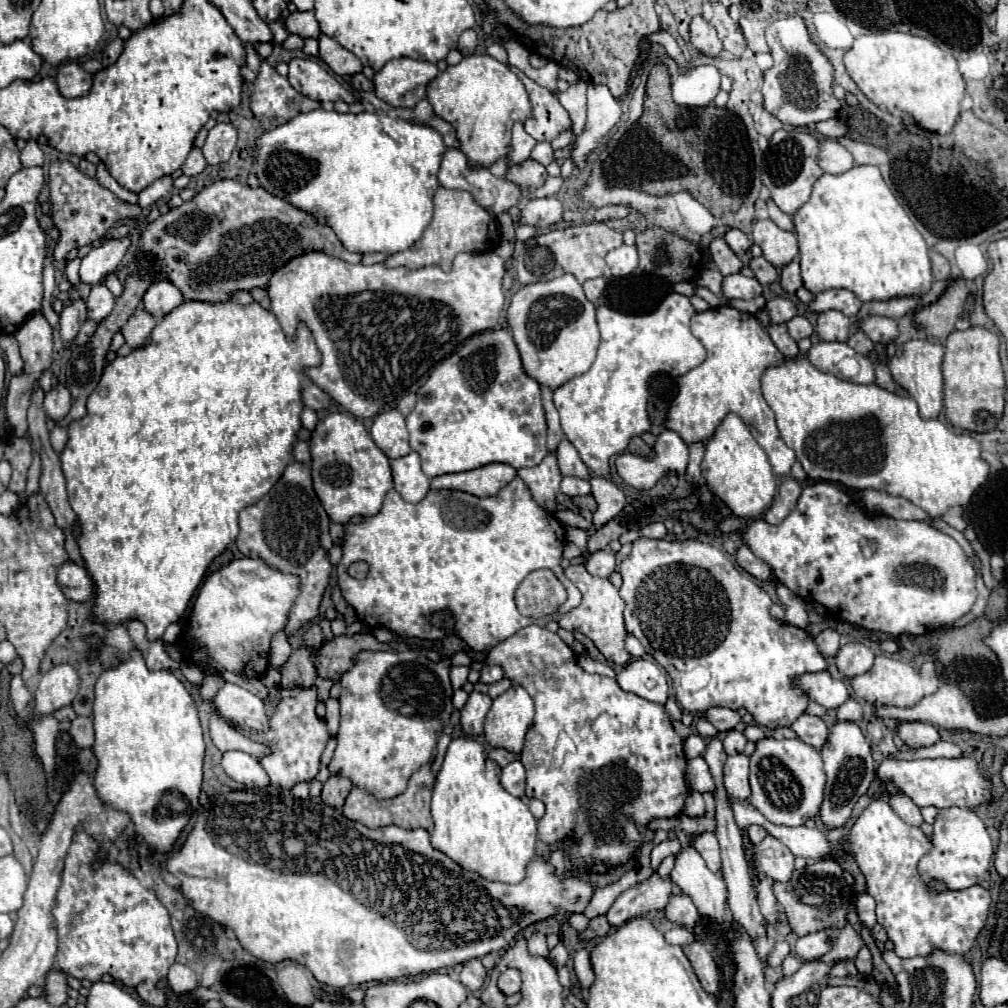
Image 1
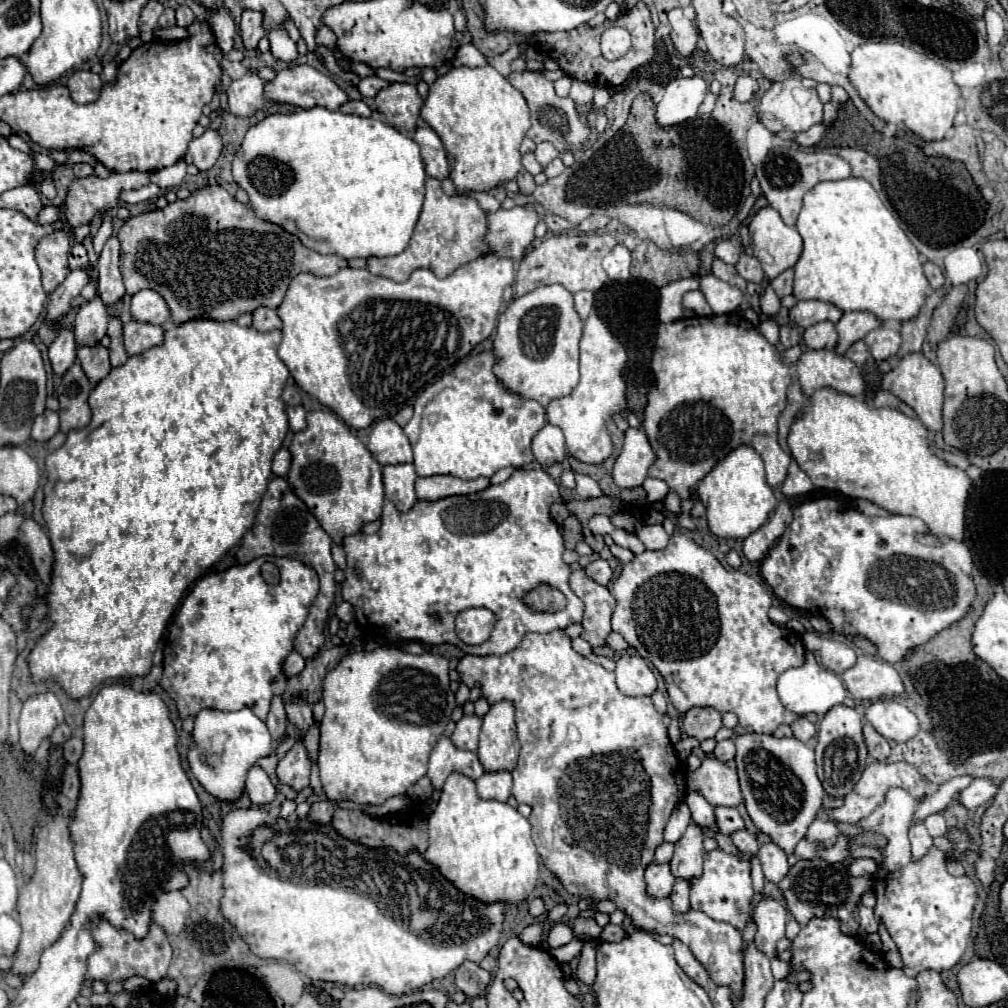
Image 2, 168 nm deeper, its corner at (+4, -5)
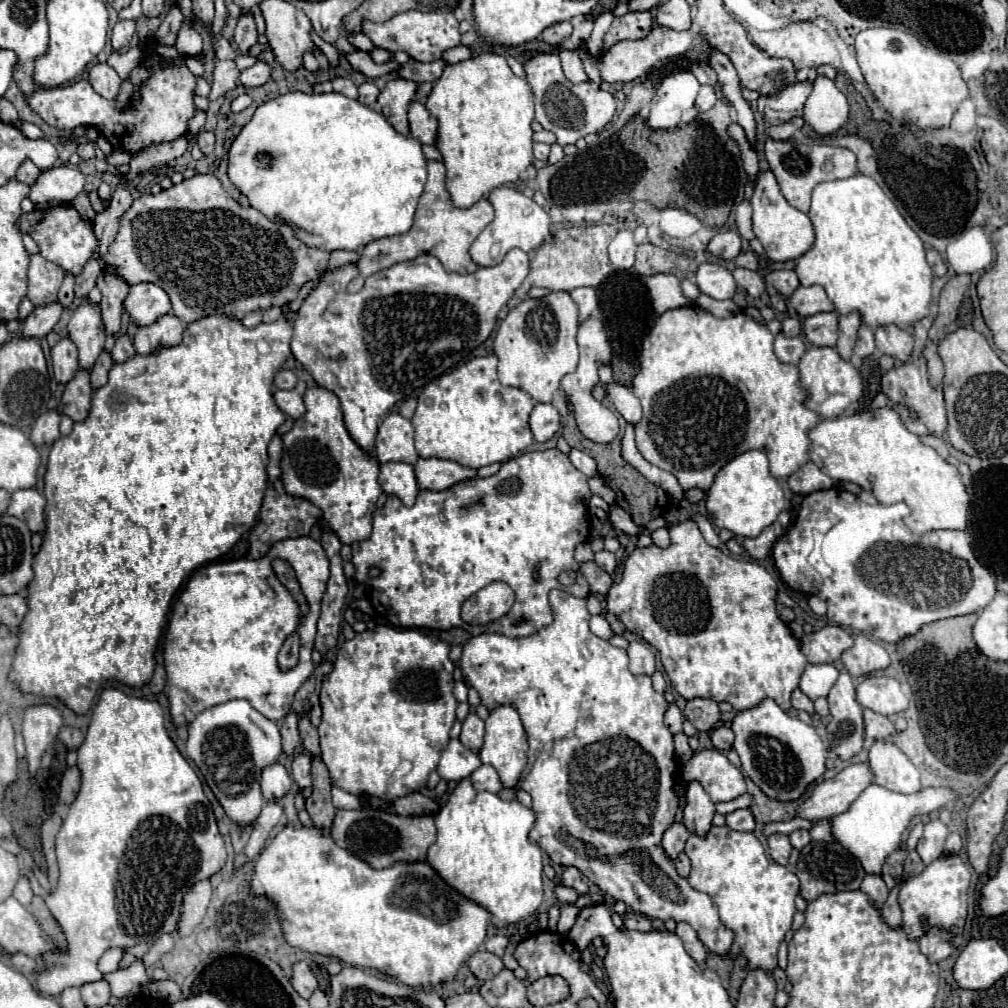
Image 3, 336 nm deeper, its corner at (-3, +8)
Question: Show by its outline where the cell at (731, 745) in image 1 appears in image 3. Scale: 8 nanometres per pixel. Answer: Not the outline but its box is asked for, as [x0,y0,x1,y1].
[711,727,735,751]

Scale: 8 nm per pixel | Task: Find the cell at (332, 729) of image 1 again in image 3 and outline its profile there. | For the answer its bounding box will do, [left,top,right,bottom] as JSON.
[333,787,361,809]

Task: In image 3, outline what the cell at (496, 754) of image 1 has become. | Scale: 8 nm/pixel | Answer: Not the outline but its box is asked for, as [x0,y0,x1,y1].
[441,739,481,783]

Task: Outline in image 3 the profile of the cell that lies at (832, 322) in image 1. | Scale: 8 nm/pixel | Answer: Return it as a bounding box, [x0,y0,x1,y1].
[803,313,837,347]

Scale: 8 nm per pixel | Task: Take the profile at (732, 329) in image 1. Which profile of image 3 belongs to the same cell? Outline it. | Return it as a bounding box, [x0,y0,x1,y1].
[631,305,819,491]

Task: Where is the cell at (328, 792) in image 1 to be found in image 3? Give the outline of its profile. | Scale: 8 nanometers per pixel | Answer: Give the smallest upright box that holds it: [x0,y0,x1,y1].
[305,757,335,835]

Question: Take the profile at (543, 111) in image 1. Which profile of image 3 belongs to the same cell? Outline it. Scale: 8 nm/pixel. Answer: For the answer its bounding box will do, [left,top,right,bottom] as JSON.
[525,53,615,147]

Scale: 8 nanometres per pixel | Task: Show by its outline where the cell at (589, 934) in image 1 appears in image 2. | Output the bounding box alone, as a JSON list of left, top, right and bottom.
[598,924,626,942]

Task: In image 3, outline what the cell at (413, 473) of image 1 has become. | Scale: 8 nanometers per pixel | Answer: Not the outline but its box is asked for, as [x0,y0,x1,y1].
[379,463,419,505]

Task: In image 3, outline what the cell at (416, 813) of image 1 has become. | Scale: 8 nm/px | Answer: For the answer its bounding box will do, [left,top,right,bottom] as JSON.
[331,809,435,869]

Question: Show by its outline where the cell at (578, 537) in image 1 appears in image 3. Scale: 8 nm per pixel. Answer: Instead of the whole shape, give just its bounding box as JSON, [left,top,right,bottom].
[595,551,615,575]

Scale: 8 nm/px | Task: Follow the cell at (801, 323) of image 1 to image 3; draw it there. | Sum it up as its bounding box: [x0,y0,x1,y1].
[783,317,801,337]

